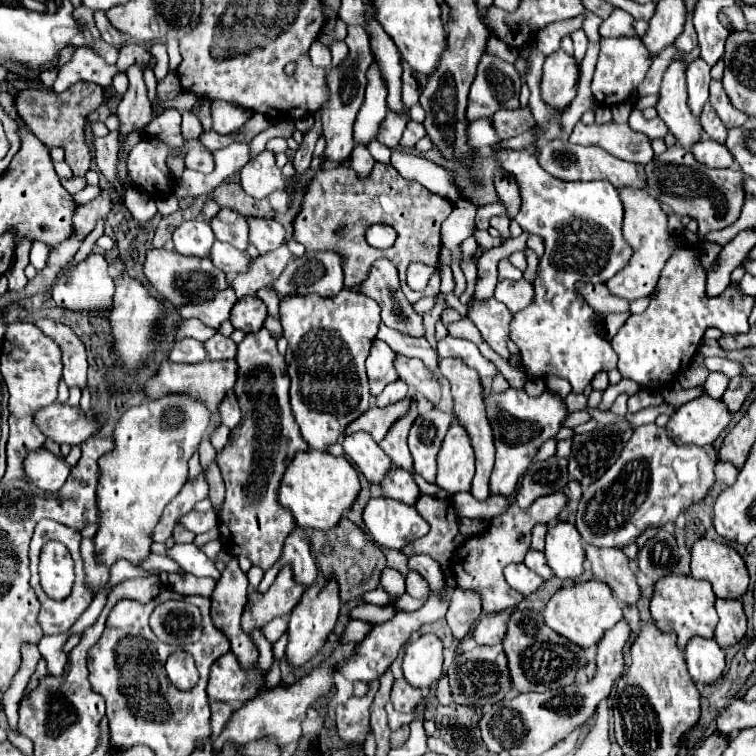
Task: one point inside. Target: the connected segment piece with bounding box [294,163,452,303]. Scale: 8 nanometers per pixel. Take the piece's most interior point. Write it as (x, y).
(338, 207)

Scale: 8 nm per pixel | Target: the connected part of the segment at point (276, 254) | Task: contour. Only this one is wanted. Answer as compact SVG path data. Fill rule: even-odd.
M280 247L268 255L260 255L252 261L252 267L244 275L236 275L232 279L232 289L238 299L244 299L248 295L256 295L258 289L270 287L272 279L284 271L288 261L296 259L288 247Z

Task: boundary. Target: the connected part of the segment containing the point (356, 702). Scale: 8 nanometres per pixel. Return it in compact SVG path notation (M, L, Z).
M378 679L368 683L368 693L364 697L350 697L344 705L336 707L336 727L342 741L352 745L364 745L370 733L370 705L378 691Z

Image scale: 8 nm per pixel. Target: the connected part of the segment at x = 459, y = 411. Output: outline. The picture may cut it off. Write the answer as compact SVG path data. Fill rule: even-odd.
M446 357L446 359L442 359L440 361L440 371L452 385L454 415L456 415L458 423L470 435L470 441L472 441L472 447L474 447L476 475L474 475L474 481L472 481L472 495L478 501L484 501L484 499L488 499L488 475L490 475L490 471L494 467L494 435L492 435L492 425L490 425L490 419L486 415L486 407L484 407L480 375L478 375L476 369L470 369L460 357Z

